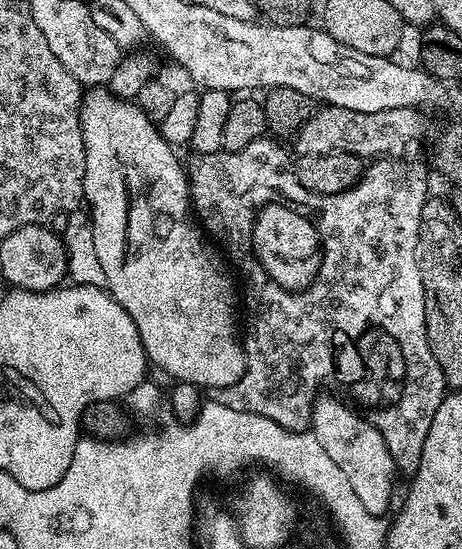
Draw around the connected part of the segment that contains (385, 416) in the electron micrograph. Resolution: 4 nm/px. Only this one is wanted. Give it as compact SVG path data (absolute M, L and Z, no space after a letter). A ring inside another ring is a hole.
M261 138L250 142L250 146L242 146L242 150L237 152L221 150L211 152L209 156L200 156L197 164L190 168L190 195L195 219L202 225L203 231L222 249L223 255L227 257L231 267L238 273L239 283L240 280L244 283L242 308L244 304L245 310L248 311L248 321L245 324L243 321L242 324L244 373L234 386L221 388L215 393L215 403L230 406L230 410L242 410L250 414L258 414L262 418L270 418L274 422L278 422L278 426L288 428L291 432L299 432L309 427L312 405L321 391L321 389L319 390L320 383L330 379L332 375L336 375L338 383L352 386L352 394L368 412L366 414L369 422L383 436L392 460L396 464L397 473L401 477L404 475L405 478L411 478L415 476L420 465L422 446L426 442L426 434L430 434L430 422L434 422L434 414L446 395L442 366L438 366L438 362L430 350L430 342L426 334L424 287L420 267L416 261L420 215L422 206L430 198L428 180L424 177L423 170L416 164L407 164L407 159L376 158L365 167L364 175L350 190L329 196L318 194L306 190L306 186L302 186L298 182L293 157L290 152L290 157L288 157L287 150L280 144L283 143L272 138ZM300 220L305 220L316 231L316 240L310 241L309 244L300 244Z

